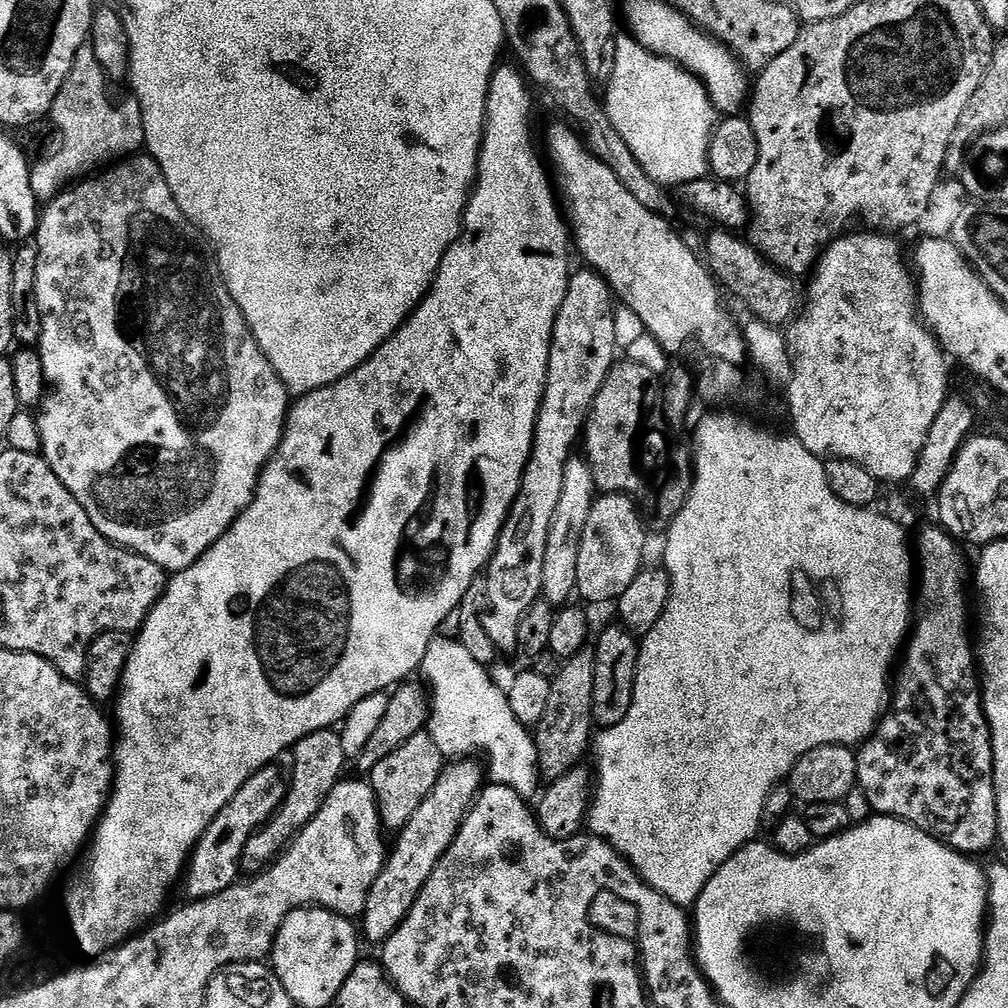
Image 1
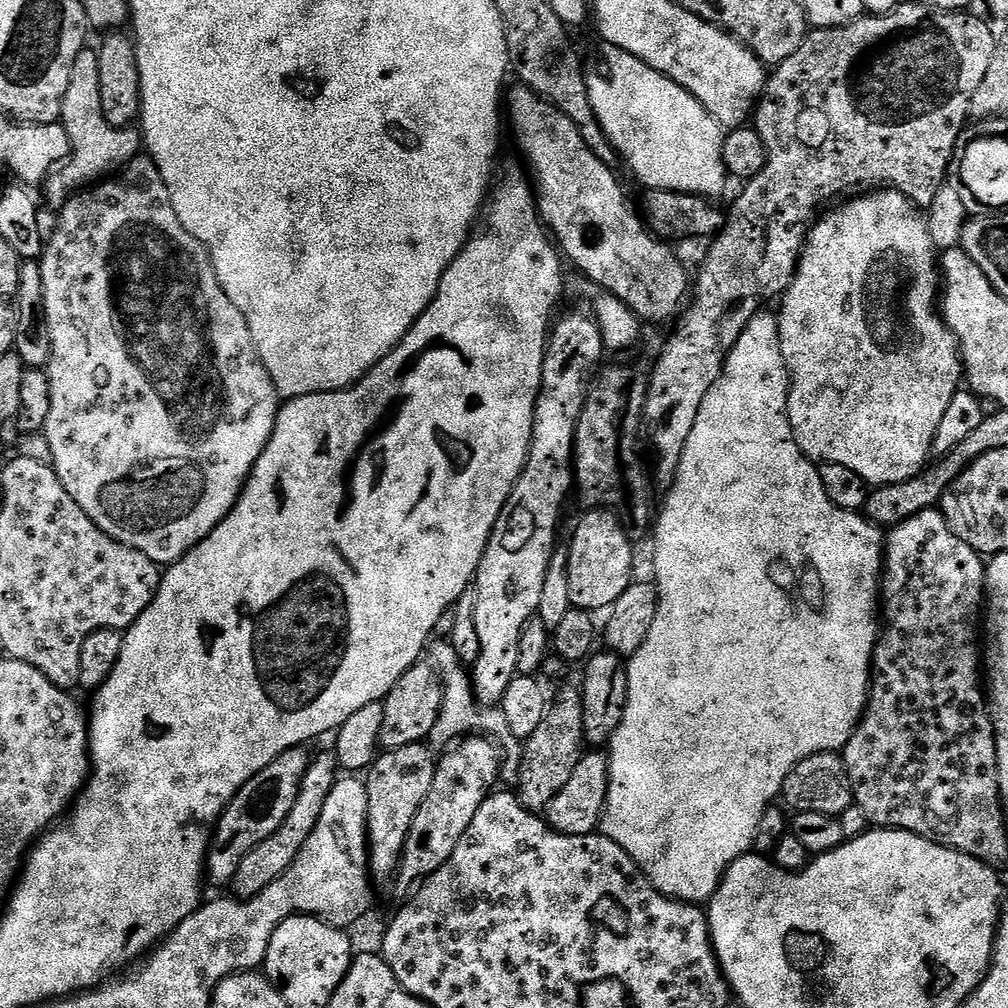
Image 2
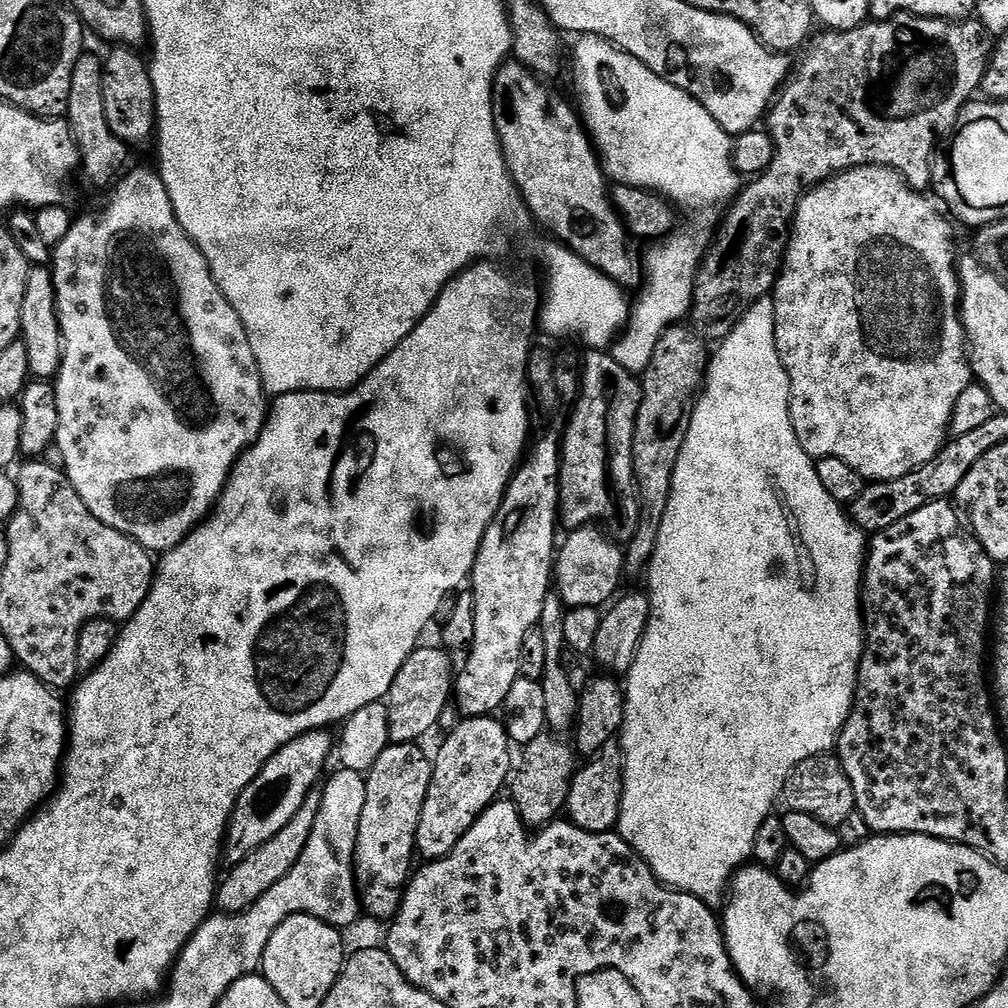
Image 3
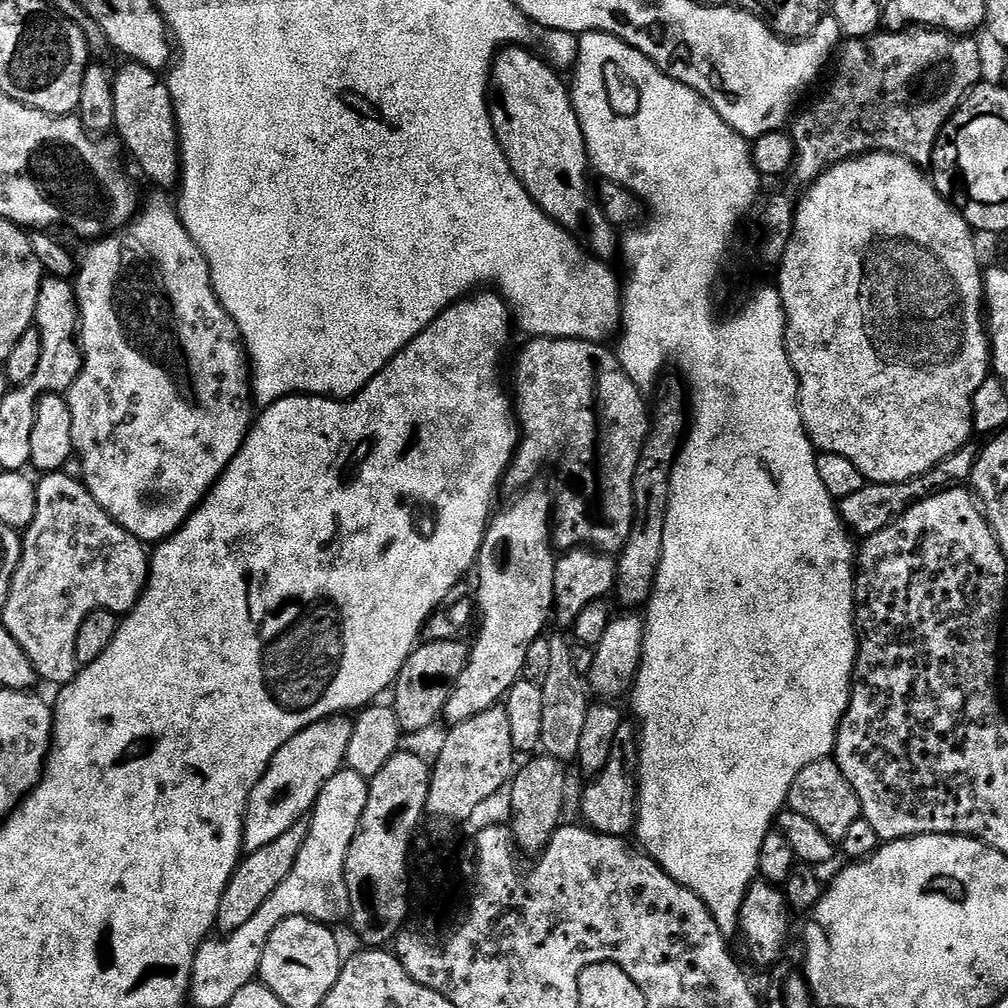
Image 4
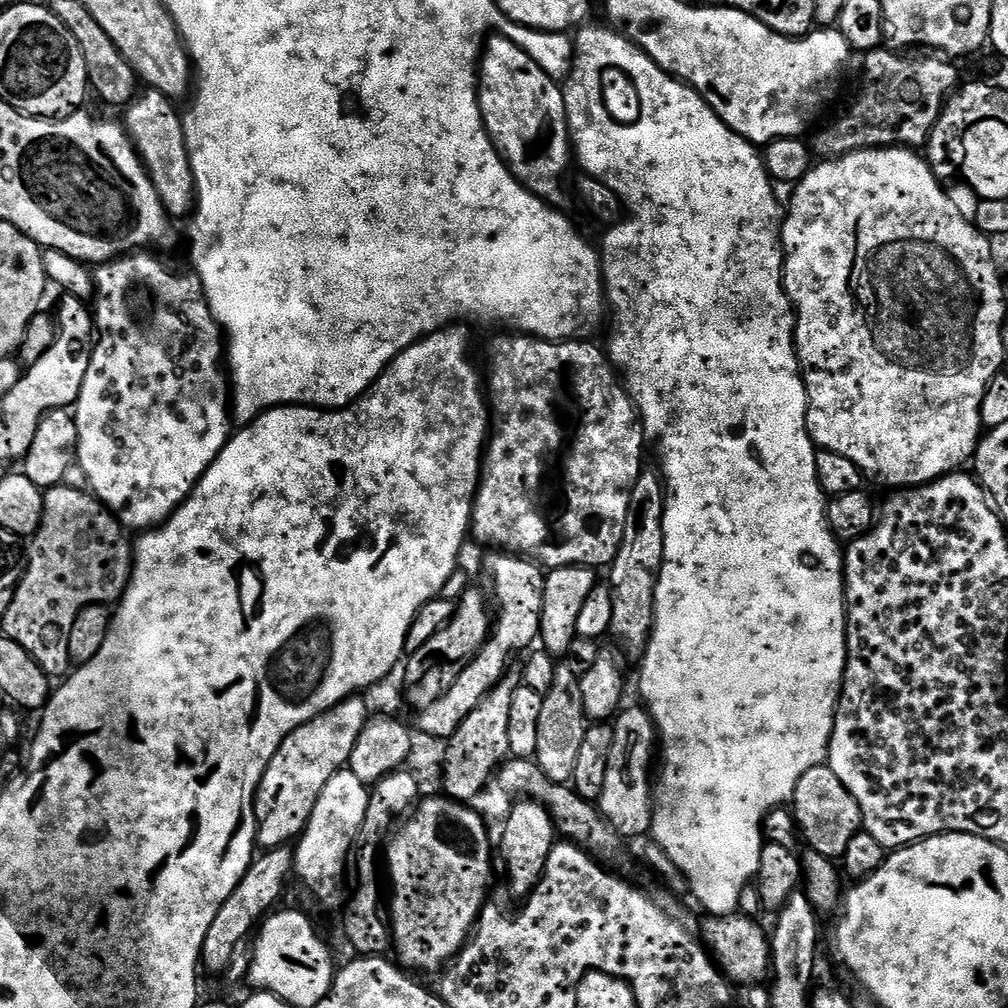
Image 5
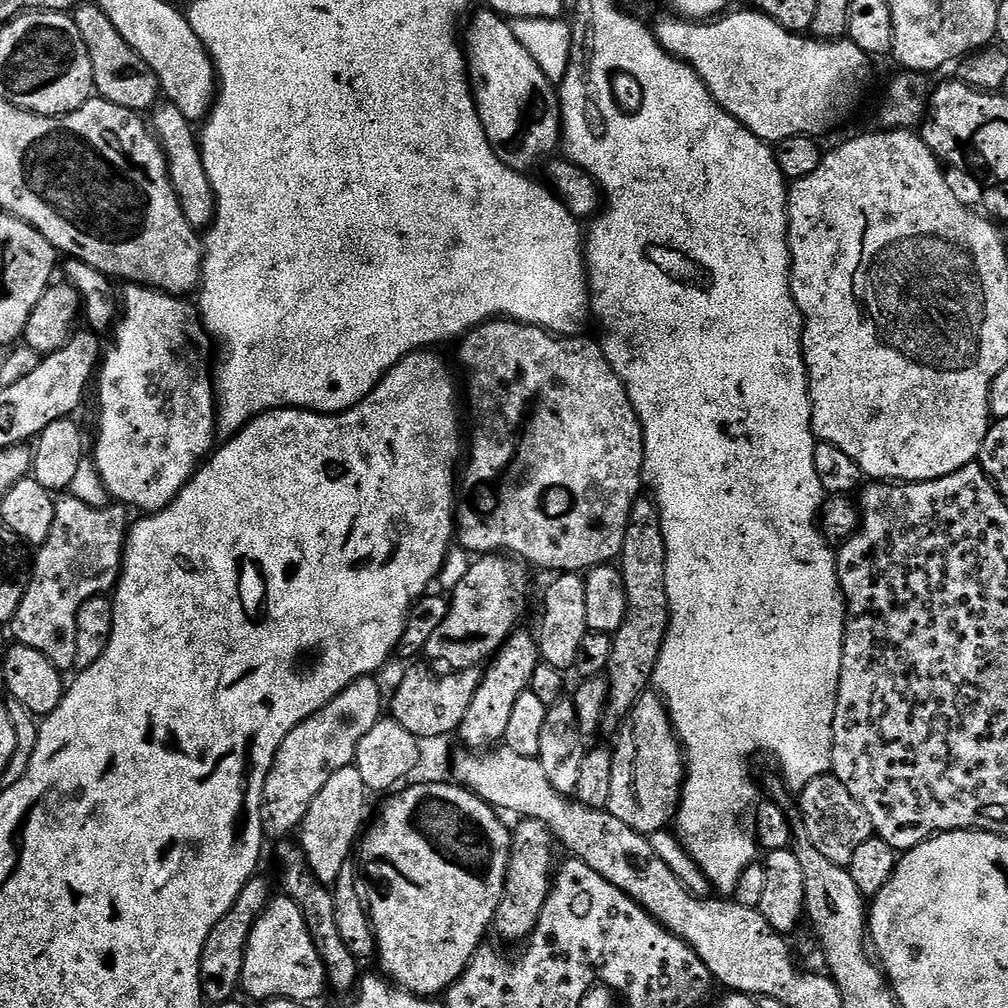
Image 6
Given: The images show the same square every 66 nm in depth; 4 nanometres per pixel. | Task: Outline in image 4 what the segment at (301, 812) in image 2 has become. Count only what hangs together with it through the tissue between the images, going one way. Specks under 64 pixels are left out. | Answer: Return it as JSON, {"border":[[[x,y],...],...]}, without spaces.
{"border":[[[302,819],[290,830],[286,830],[286,834],[282,834],[275,842],[262,846],[262,850],[249,852],[241,859],[218,906],[215,927],[217,933],[227,934],[238,930],[238,926],[243,926],[249,918],[254,918],[254,913],[262,910],[266,898],[270,898],[270,894],[274,894],[274,890],[278,890],[278,886],[286,882],[286,874],[294,870],[294,862],[298,862],[298,854],[302,850],[302,845],[306,843],[307,833],[308,820]]]}

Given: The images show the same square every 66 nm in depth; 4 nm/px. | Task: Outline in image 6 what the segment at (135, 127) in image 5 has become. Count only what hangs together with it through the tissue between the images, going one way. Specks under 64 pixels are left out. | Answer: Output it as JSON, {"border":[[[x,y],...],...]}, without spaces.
{"border":[[[167,102],[161,103],[151,116],[150,127],[168,160],[170,182],[174,186],[174,194],[180,200],[182,214],[186,214],[186,222],[190,222],[190,226],[197,230],[211,228],[213,220],[216,219],[216,195],[210,186],[210,178],[206,178],[198,132],[197,129],[192,129],[195,128],[193,121],[188,120],[186,114],[178,110],[178,106]]]}

